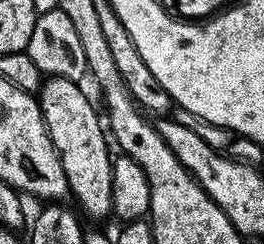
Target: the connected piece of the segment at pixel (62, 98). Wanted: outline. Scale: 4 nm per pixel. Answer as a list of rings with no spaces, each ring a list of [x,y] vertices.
[[[47,76],[36,98],[42,109],[47,135],[51,137],[60,163],[63,164],[69,196],[78,200],[77,208],[83,214],[86,212],[90,217],[109,218],[112,213],[112,171],[114,170],[111,146],[108,144],[108,133],[99,110],[98,113],[94,110],[93,103],[86,98],[86,93],[81,87],[79,82],[70,81],[68,78]]]

